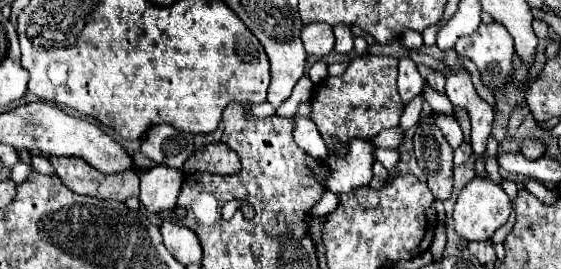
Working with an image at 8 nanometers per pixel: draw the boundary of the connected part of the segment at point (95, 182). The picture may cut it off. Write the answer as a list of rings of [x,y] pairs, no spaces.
[[[51,156],[49,160],[63,184],[77,194],[89,194],[119,202],[125,202],[127,198],[139,194],[139,176],[133,174],[133,170],[121,174],[101,174],[81,158]]]

